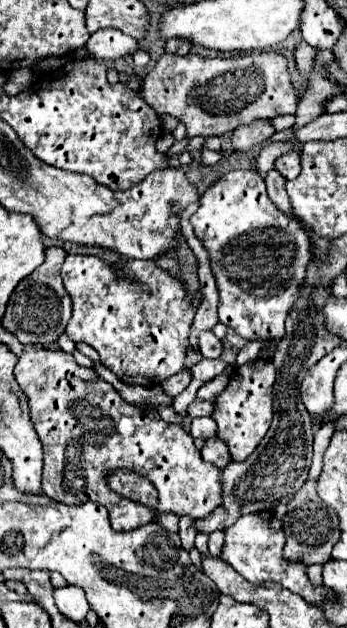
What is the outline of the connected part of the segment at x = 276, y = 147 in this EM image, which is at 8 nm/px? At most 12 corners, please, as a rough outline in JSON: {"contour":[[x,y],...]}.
{"contour":[[299,141],[267,143],[257,155],[257,171],[271,171],[277,157],[301,147]]}

